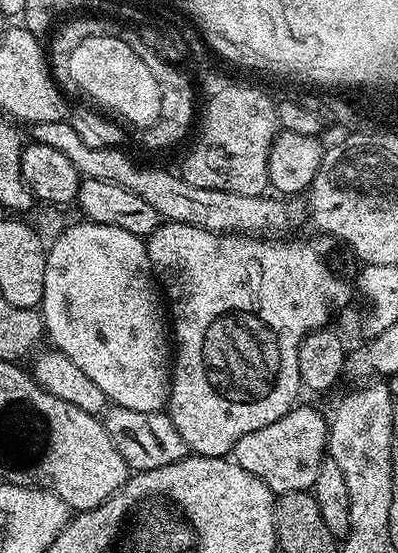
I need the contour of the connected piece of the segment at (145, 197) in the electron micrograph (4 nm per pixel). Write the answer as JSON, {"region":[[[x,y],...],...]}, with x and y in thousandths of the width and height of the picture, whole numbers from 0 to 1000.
{"region":[[[116,219],[113,222],[93,222],[85,237],[90,237],[90,244],[85,244],[88,257],[126,262],[133,269],[166,277],[166,284],[176,284],[176,291],[186,291],[186,306],[196,306],[204,320],[236,327],[276,327],[286,335],[307,335],[317,342],[327,342],[327,349],[347,349],[347,356],[357,356],[357,363],[387,371],[387,378],[402,387],[405,398],[425,403],[487,407],[497,414],[518,414],[550,425],[631,425],[636,429],[714,429],[741,420],[734,416],[764,403],[764,374],[759,369],[744,367],[754,363],[716,363],[704,356],[673,360],[671,351],[611,353],[608,349],[568,349],[558,342],[497,342],[497,335],[477,335],[440,307],[410,309],[402,302],[359,302],[357,297],[339,295],[319,280],[319,271],[299,266],[231,269],[226,262],[216,262],[206,255],[206,248],[196,248],[196,241],[186,241],[178,221]]]}

